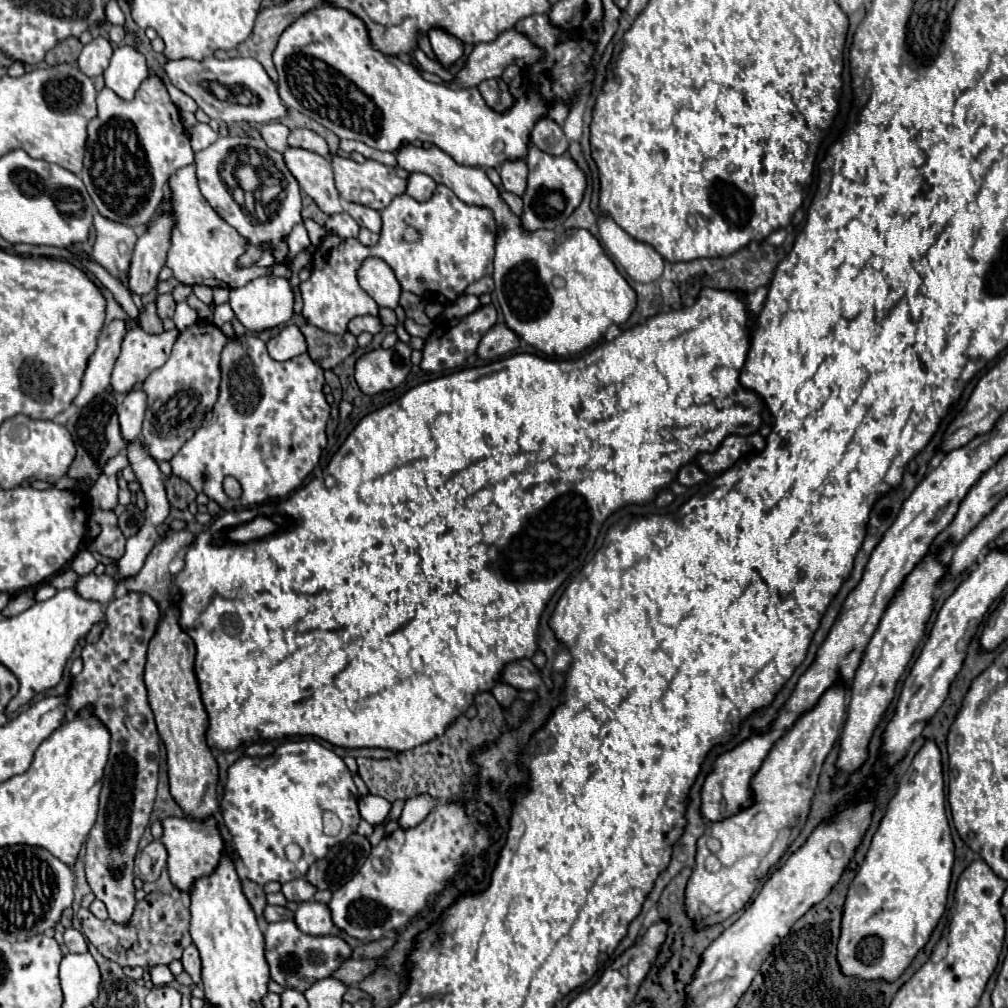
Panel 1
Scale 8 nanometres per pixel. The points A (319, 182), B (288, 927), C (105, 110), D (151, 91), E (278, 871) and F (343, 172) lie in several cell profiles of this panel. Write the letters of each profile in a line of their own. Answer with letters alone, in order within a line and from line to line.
A
B
C D
E
F

